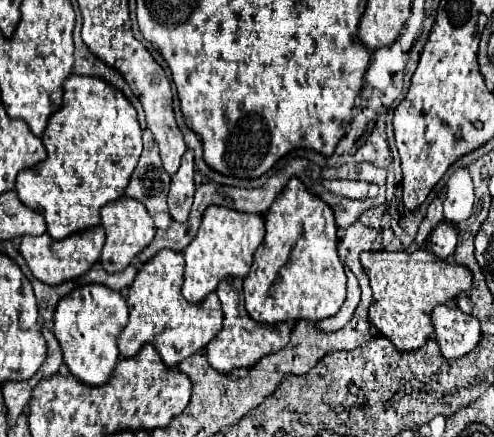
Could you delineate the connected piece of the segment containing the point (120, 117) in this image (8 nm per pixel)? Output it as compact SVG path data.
M72 73L64 81L62 107L48 119L46 131L40 139L48 151L48 157L42 163L18 173L16 191L20 201L46 219L48 235L52 239L64 239L76 231L100 225L100 209L124 195L124 187L128 185L142 153L142 133L132 103L114 85L108 85L102 79Z

